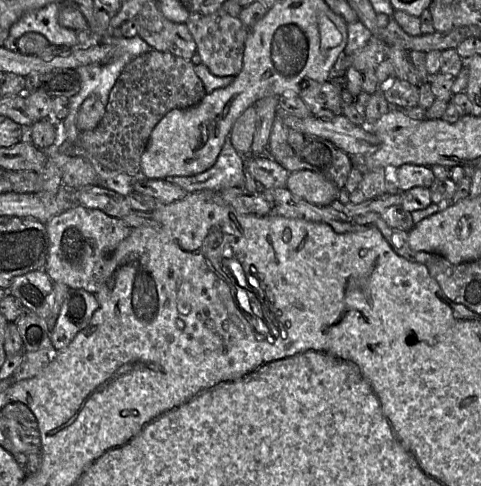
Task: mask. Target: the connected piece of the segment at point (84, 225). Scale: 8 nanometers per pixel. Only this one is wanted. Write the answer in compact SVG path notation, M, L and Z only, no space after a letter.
M81 205L52 217L45 225L49 250L44 271L48 277L52 282L63 283L70 289L83 289L91 294L96 294L100 289L106 262L132 230L120 218Z

